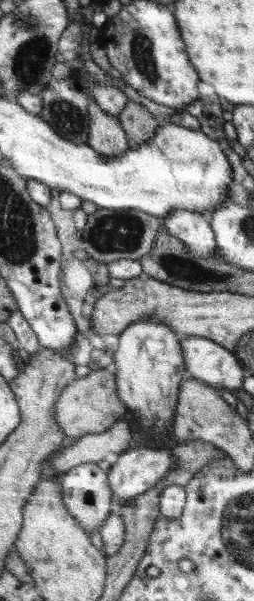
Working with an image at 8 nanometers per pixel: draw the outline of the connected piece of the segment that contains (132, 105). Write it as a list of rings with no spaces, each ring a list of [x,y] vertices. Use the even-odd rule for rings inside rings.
[[[129,101],[117,115],[128,135],[129,148],[136,150],[152,139],[161,127],[159,121],[142,104]]]

